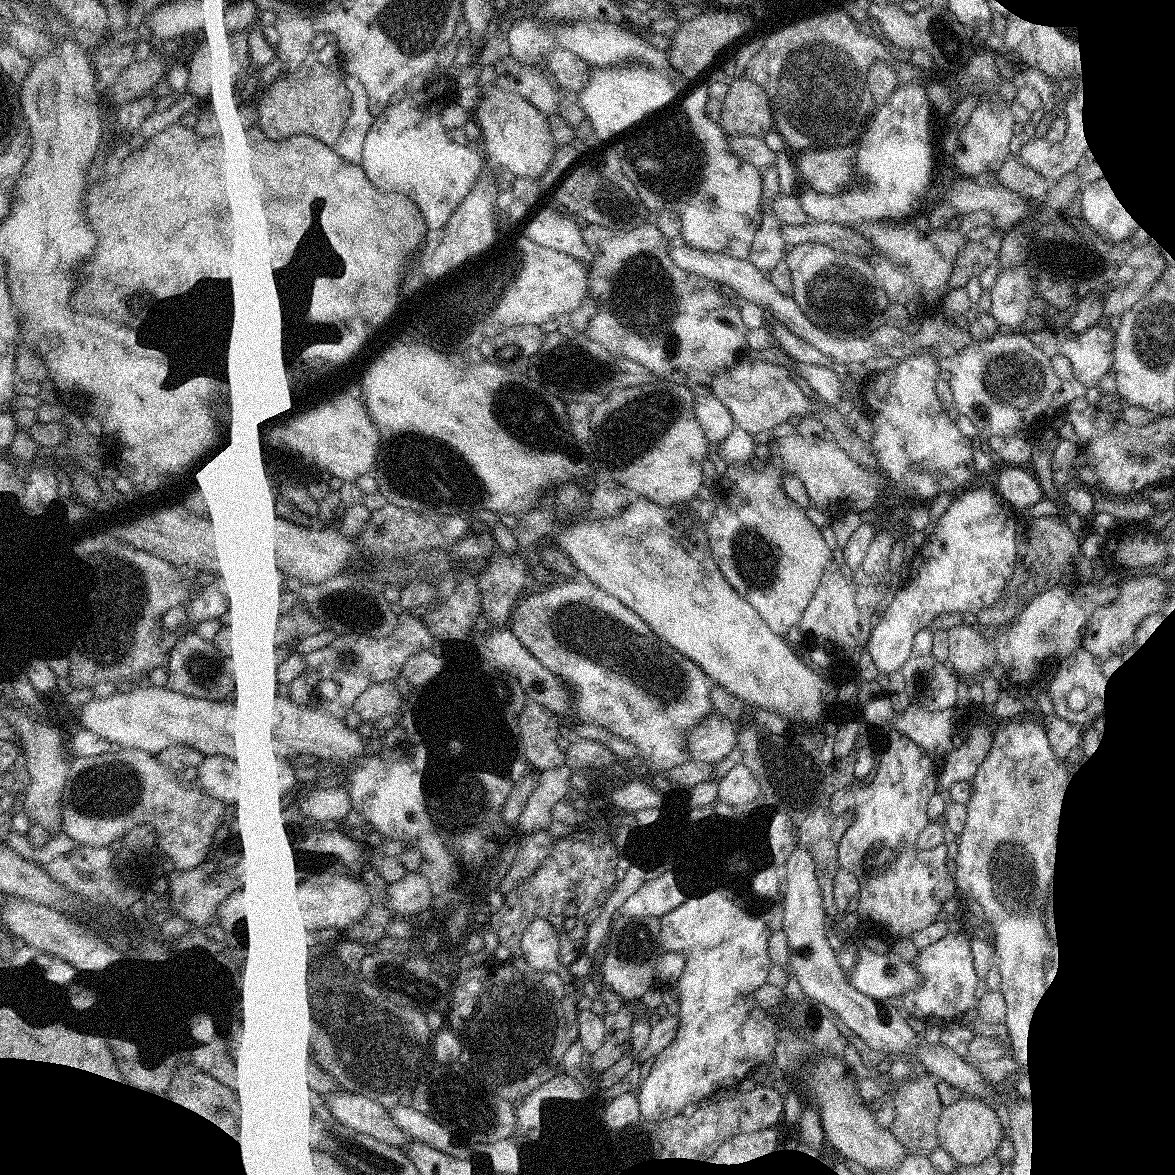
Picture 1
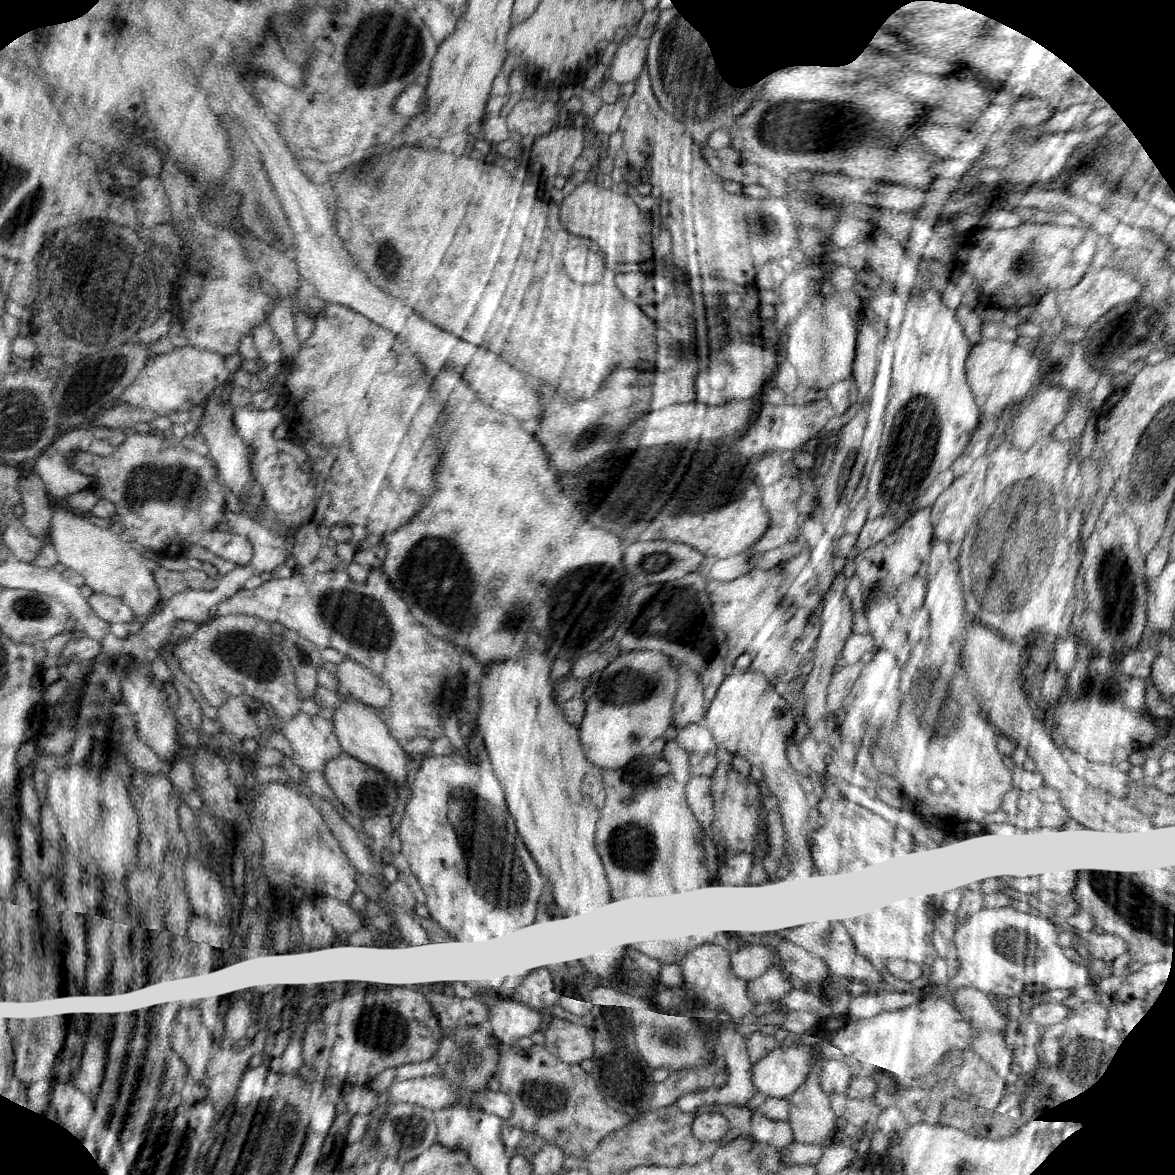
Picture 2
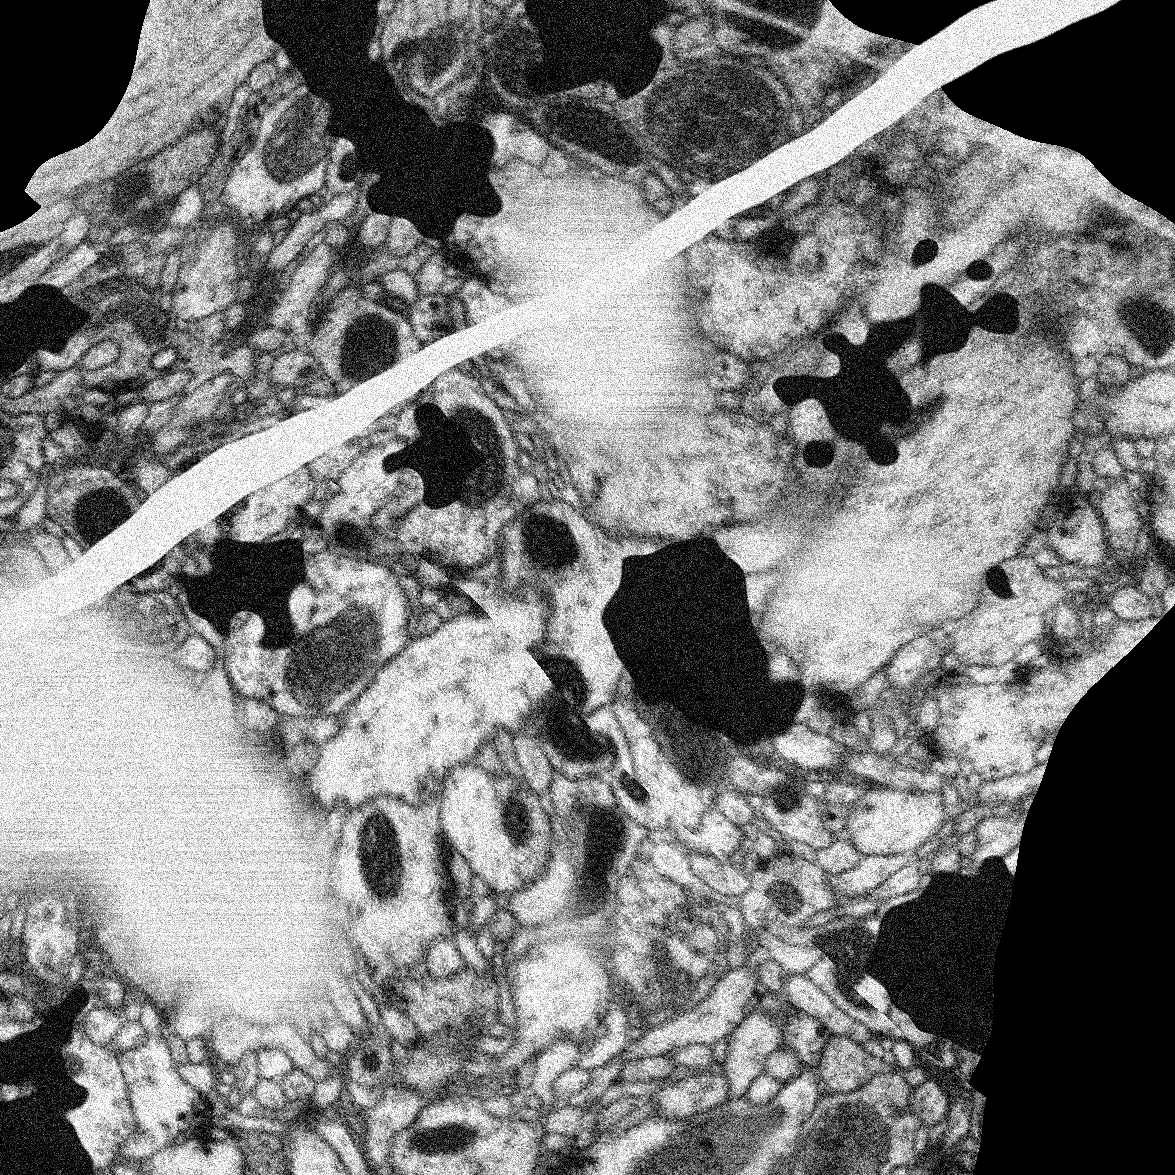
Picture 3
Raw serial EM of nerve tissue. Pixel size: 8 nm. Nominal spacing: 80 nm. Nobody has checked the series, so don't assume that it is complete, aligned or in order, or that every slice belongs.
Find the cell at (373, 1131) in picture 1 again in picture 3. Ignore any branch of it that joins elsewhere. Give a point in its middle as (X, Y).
(84, 255)

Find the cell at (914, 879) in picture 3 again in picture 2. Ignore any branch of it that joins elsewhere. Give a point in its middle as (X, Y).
(843, 467)

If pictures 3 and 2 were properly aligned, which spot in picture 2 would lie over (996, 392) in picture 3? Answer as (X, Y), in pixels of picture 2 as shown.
(398, 190)

